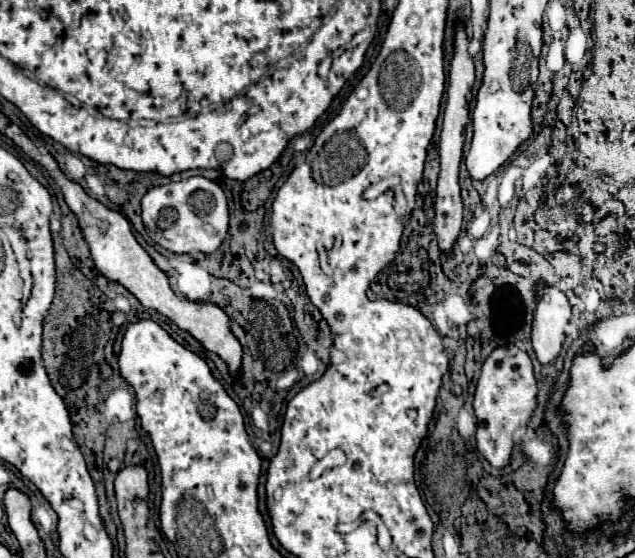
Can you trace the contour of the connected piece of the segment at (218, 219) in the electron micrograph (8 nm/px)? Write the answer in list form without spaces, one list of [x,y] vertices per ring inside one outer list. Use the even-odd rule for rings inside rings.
[[[190,177],[186,181],[172,181],[160,187],[152,187],[142,197],[142,221],[148,229],[148,233],[154,237],[156,243],[160,243],[164,249],[174,253],[190,253],[194,249],[212,253],[220,247],[228,233],[228,201],[224,191],[206,177]]]

